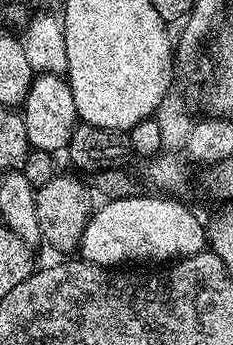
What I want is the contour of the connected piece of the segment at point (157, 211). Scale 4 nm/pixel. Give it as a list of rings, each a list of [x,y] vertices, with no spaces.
[[[136,196],[104,201],[104,206],[100,210],[98,207],[89,224],[85,224],[85,232],[77,247],[78,257],[94,266],[123,268],[126,262],[167,264],[190,254],[200,254],[208,245],[204,223],[199,223],[198,216],[189,207],[170,202],[167,199],[170,197],[159,197],[163,198]]]

